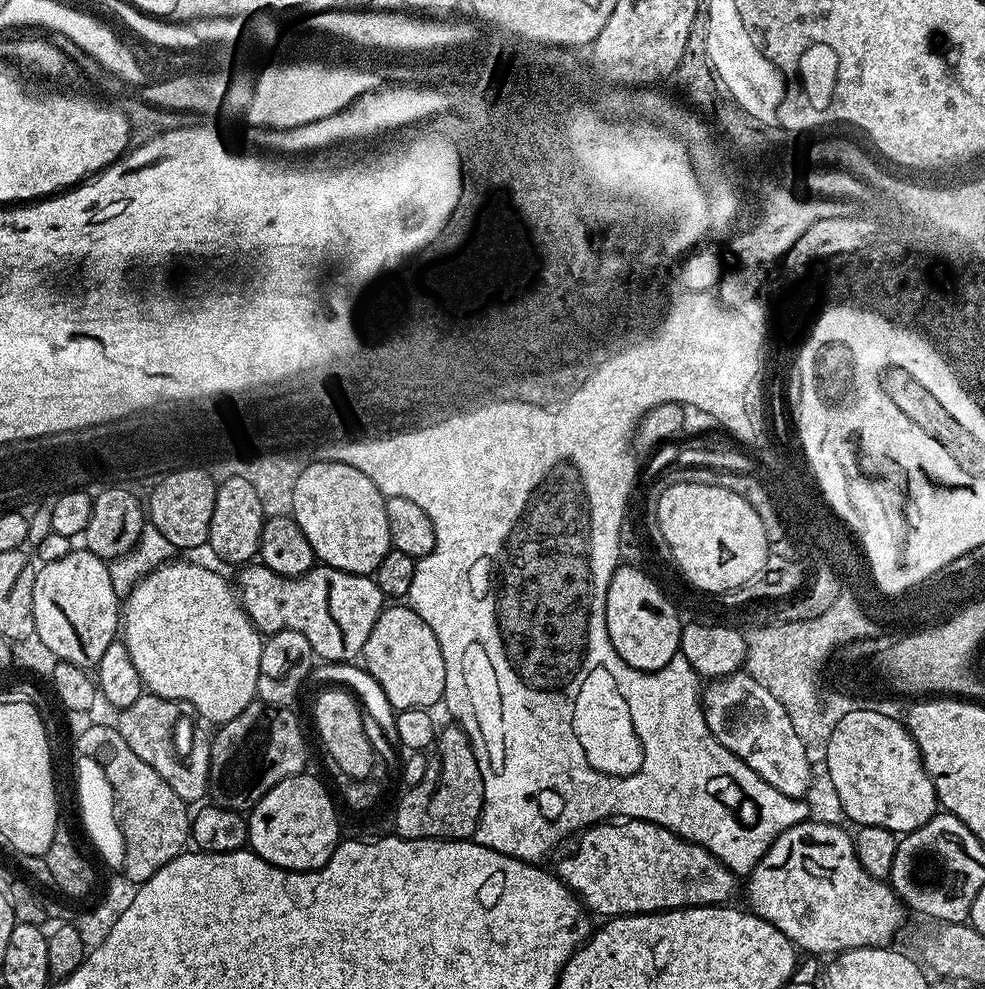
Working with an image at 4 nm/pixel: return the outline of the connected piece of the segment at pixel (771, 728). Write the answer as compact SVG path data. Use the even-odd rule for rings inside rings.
M744 670L713 679L709 684L712 685L703 689L702 703L706 726L710 726L714 738L746 762L754 774L770 782L774 790L787 796L807 797L814 766L808 761L806 746L802 738L798 738L798 730L793 729L782 703Z

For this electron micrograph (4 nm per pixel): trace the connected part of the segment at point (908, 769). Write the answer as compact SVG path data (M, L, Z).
M872 706L846 714L832 727L824 764L830 774L830 782L834 782L834 790L838 790L838 798L842 798L844 815L849 821L853 820L853 825L882 826L891 832L903 834L918 830L918 826L930 822L930 818L937 815L936 791L926 774L912 733L901 721L899 724L894 717L875 712Z

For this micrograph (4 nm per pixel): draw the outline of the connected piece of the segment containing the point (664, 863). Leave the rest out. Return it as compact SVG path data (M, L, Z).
M628 818L623 822L593 824L591 828L583 829L571 844L572 849L560 860L560 881L579 898L589 913L597 912L600 918L641 912L667 912L669 908L724 906L736 892L736 873L730 871L714 854L710 854L710 850L676 836L662 826L651 824L649 820Z

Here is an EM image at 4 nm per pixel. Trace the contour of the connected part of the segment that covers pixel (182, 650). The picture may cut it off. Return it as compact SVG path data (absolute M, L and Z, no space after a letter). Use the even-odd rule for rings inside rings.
M175 560L165 562L159 568L154 568L151 572L141 576L140 581L128 593L122 604L122 642L126 650L130 650L134 670L138 670L140 680L149 693L175 702L185 700L202 719L209 720L212 726L219 726L238 718L238 714L242 714L242 710L246 710L246 706L250 706L257 699L258 662L262 662L264 640L252 619L248 617L248 612L244 609L243 604L240 603L237 589L233 585L231 588L224 581L222 573L215 572L212 568L203 568L200 564L191 564L188 560Z

